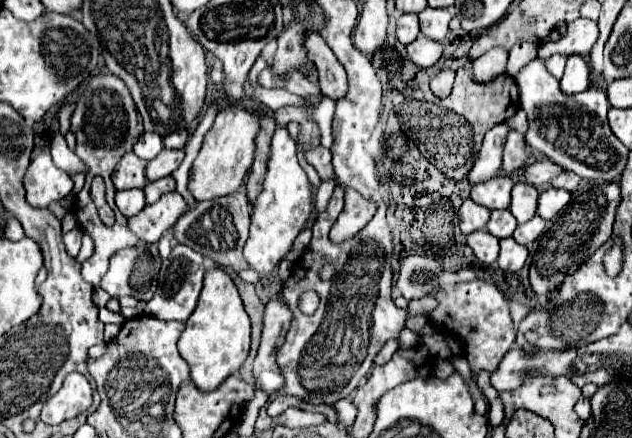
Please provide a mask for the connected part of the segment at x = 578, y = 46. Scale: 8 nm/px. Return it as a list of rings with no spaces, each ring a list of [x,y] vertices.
[[[576,19],[566,25],[566,35],[558,43],[542,43],[538,48],[538,57],[542,60],[552,54],[560,53],[566,56],[571,54],[590,55],[590,49],[594,47],[598,39],[598,25],[590,19]]]

